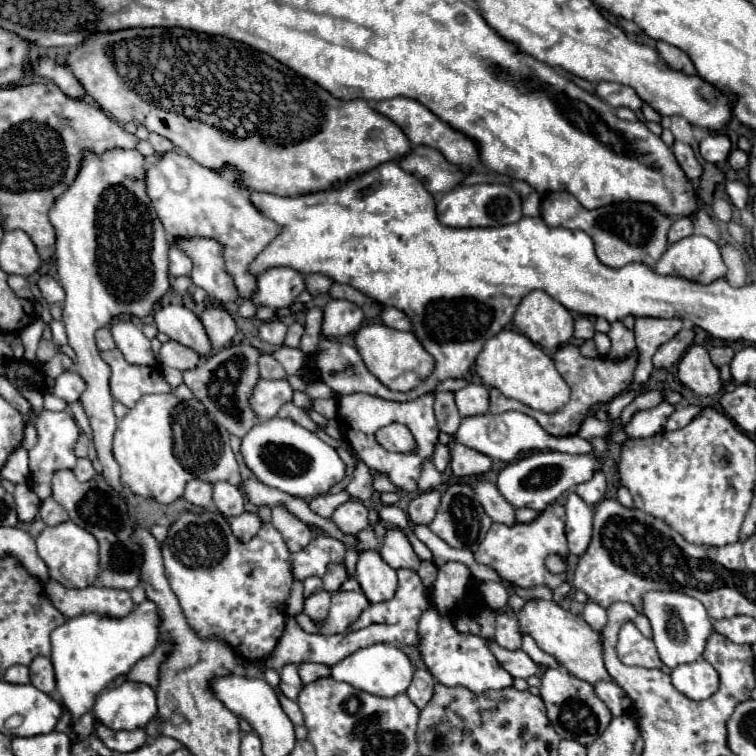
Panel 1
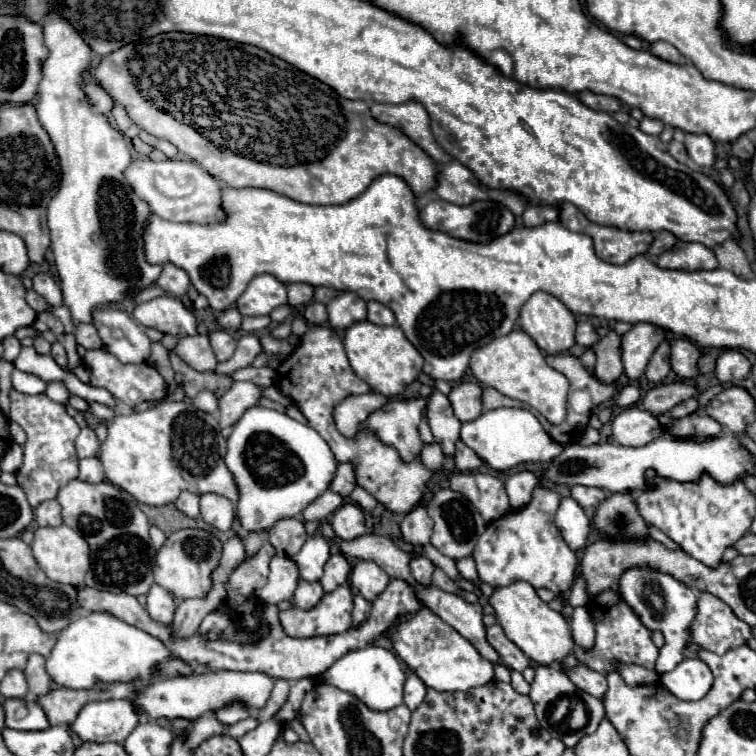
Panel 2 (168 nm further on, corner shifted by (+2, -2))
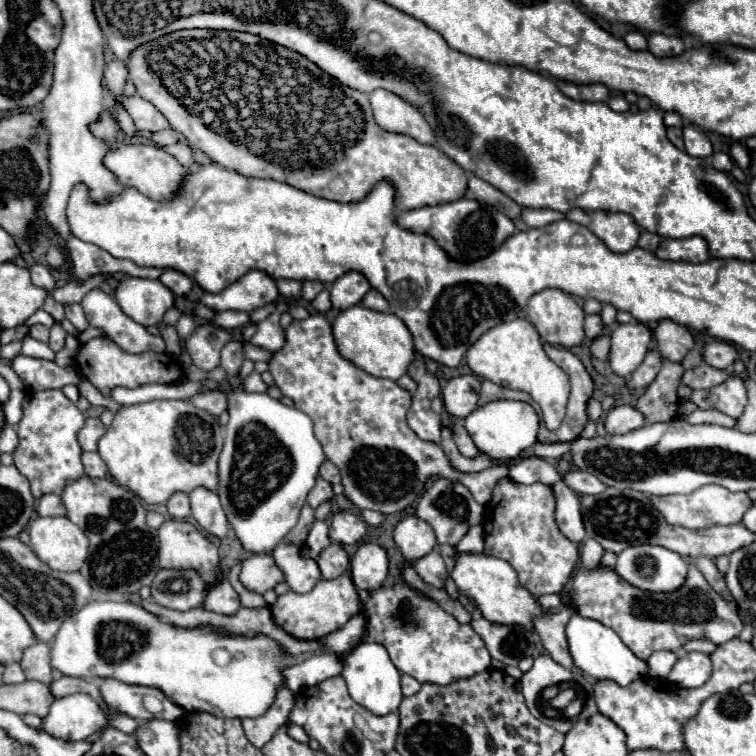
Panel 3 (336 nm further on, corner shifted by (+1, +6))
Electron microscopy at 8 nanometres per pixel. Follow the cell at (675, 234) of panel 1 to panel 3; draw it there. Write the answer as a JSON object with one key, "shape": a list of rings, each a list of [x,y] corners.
{"shape":[[[642,232],[638,238],[638,246],[644,250],[650,250],[650,252],[654,252],[658,248],[658,244],[660,244],[660,236],[652,234],[652,232]]]}

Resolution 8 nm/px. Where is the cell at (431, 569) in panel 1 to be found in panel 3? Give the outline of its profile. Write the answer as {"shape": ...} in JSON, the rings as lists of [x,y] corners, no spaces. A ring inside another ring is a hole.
{"shape":[[[406,582],[370,592],[362,606],[362,614],[366,618],[366,628],[360,642],[382,644],[394,666],[422,684],[450,684],[458,678],[470,678],[490,668],[490,654],[470,624],[460,624],[452,614],[438,606],[438,602],[426,598]],[[406,604],[410,606],[408,614]]]}

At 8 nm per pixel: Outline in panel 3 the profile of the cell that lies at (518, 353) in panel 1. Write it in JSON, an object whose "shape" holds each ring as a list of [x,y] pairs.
{"shape":[[[516,318],[490,328],[468,348],[464,358],[476,376],[504,388],[528,392],[540,404],[548,430],[556,430],[562,424],[570,394],[568,376],[546,356],[536,328],[526,318]]]}

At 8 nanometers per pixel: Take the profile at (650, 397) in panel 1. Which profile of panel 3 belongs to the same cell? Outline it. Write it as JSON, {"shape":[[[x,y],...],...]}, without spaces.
{"shape":[[[702,364],[698,368],[686,370],[684,376],[682,376],[682,384],[690,386],[694,390],[696,388],[714,388],[714,386],[722,384],[728,378],[730,378],[728,370],[718,370],[718,368],[712,368],[708,364]]]}

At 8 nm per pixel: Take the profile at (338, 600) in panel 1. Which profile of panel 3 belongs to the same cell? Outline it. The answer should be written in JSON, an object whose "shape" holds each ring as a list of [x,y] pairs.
{"shape":[[[344,572],[342,576],[332,578],[332,580],[322,578],[306,594],[288,590],[286,594],[278,596],[278,600],[270,606],[270,612],[272,612],[274,622],[290,636],[294,636],[298,640],[320,640],[320,638],[328,636],[330,632],[342,628],[352,616],[356,616],[360,612],[360,608],[362,608],[362,602],[358,598],[352,576],[350,576],[350,572]]]}

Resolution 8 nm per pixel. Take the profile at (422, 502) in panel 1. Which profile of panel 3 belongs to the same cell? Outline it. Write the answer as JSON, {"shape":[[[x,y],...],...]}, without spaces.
{"shape":[[[406,516],[394,528],[394,544],[406,562],[416,562],[430,554],[436,546],[436,536],[430,524],[416,516]]]}

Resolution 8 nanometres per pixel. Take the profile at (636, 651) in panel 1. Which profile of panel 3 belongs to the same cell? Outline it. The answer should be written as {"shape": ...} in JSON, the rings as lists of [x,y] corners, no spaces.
{"shape":[[[690,562],[686,582],[682,588],[674,592],[644,592],[634,588],[626,580],[622,580],[614,568],[598,566],[598,568],[578,568],[572,578],[572,606],[584,618],[592,618],[612,628],[622,642],[638,656],[640,660],[648,660],[648,656],[656,650],[678,652],[682,644],[696,638],[706,638],[714,644],[724,644],[732,638],[738,638],[744,628],[742,618],[732,612],[732,608],[714,592],[714,588],[706,582],[696,564]]]}

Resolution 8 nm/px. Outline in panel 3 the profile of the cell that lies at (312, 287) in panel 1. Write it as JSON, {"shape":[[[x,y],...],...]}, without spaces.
{"shape":[[[278,280],[276,284],[278,284],[278,292],[284,298],[298,298],[300,296],[302,282],[298,282],[298,280]]]}

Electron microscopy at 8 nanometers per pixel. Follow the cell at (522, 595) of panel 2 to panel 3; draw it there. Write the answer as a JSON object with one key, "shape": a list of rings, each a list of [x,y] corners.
{"shape":[[[454,552],[454,568],[450,572],[450,578],[456,582],[460,592],[474,602],[476,610],[480,610],[480,614],[490,622],[520,624],[532,630],[532,620],[544,614],[536,598],[526,588],[520,586],[512,566],[500,558],[486,556],[484,552],[480,554]]]}

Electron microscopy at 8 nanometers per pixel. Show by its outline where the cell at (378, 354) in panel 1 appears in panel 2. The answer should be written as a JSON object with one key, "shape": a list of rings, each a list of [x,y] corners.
{"shape":[[[363,320],[347,328],[343,344],[353,372],[361,380],[365,380],[371,386],[371,390],[383,396],[401,394],[405,386],[417,380],[417,376],[421,374],[421,354],[417,352],[417,348],[413,348],[413,344],[409,344],[409,340],[405,340],[405,334],[399,326],[377,326]]]}

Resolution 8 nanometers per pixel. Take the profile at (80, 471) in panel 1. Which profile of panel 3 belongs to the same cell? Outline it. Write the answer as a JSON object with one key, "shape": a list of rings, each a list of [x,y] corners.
{"shape":[[[84,452],[82,454],[82,464],[84,464],[86,476],[90,476],[90,478],[104,478],[108,474],[106,462],[100,458],[98,452]]]}

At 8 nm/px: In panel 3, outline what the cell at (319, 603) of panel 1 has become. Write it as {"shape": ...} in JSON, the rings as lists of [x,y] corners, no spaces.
{"shape":[[[280,542],[274,548],[274,560],[278,564],[278,568],[282,570],[286,584],[294,590],[294,592],[310,592],[314,588],[314,584],[320,580],[320,570],[316,560],[302,556],[302,544],[288,544],[288,542]]]}

